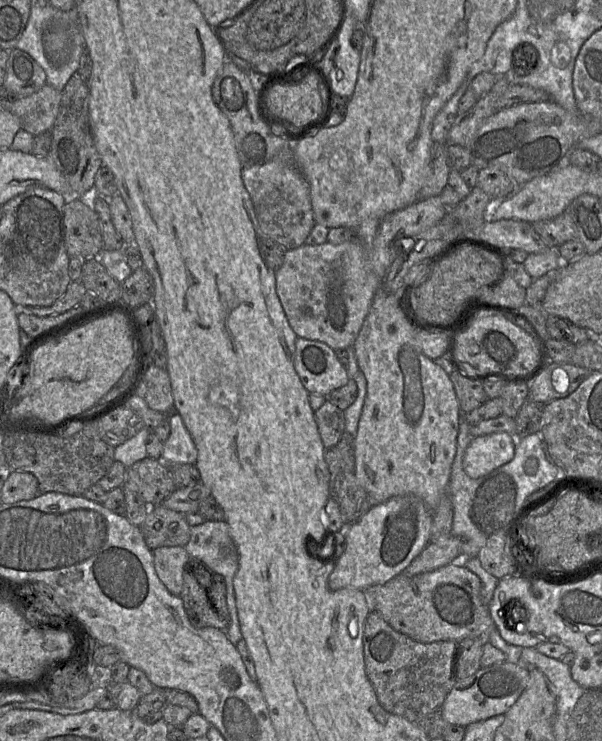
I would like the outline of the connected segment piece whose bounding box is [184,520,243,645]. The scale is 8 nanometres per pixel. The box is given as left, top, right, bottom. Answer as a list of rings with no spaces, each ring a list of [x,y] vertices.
[[[206,520],[197,526],[190,526],[190,539],[185,545],[189,557],[200,559],[212,570],[223,576],[226,585],[226,602],[230,615],[230,624],[226,630],[228,640],[236,645],[243,637],[240,631],[240,624],[237,614],[233,579],[239,567],[239,554],[230,536],[229,527],[225,521]]]

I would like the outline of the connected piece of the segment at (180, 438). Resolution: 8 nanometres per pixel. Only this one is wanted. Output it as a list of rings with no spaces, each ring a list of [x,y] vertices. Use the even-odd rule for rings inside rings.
[[[177,412],[168,415],[170,435],[163,444],[161,460],[166,465],[192,464],[197,461],[197,448]]]

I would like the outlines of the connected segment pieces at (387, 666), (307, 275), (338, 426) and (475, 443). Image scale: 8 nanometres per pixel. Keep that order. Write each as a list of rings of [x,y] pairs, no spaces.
[[[370,610],[363,631],[364,667],[381,707],[410,722],[440,710],[456,682],[457,645],[453,640],[418,642],[394,630],[377,612]]]
[[[439,195],[432,196],[426,199],[418,199],[411,205],[386,215],[381,220],[375,238],[370,246],[363,246],[362,242],[357,237],[354,236],[350,240],[347,240],[341,244],[331,244],[326,241],[323,244],[319,244],[319,245],[303,244],[297,248],[285,250],[283,262],[281,266],[275,271],[276,293],[279,297],[279,300],[286,314],[288,322],[291,328],[293,329],[293,331],[295,332],[295,334],[297,335],[297,337],[324,342],[328,346],[330,346],[333,350],[352,347],[362,327],[362,324],[369,312],[375,292],[379,287],[382,287],[382,282],[392,262],[396,259],[396,240],[400,239],[401,237],[413,237],[426,231],[427,229],[436,225],[445,216],[446,213],[447,210],[442,204]]]
[[[326,400],[318,410],[314,411],[314,418],[324,448],[335,446],[345,432],[344,411]]]
[[[504,432],[477,436],[468,445],[463,457],[463,470],[472,479],[485,477],[510,462],[519,441]]]

